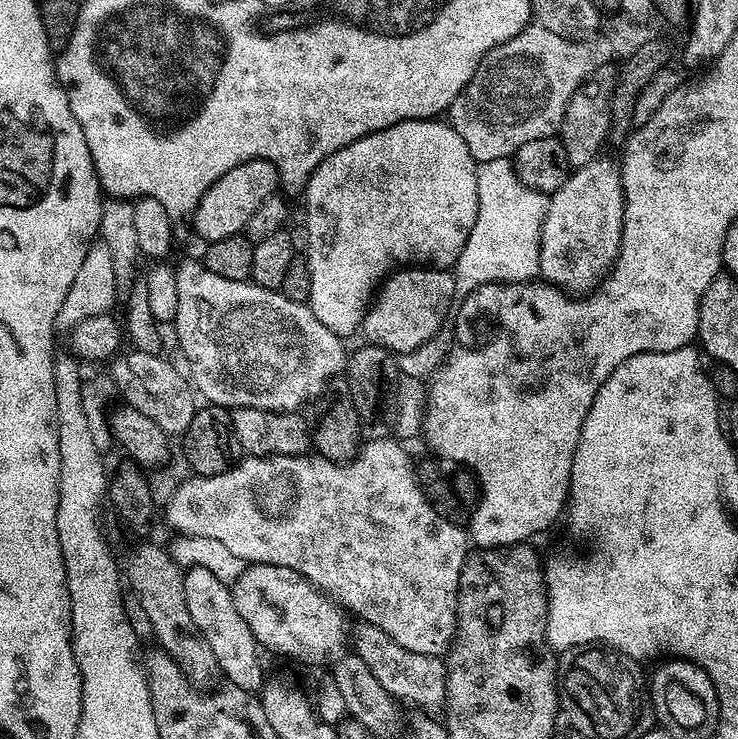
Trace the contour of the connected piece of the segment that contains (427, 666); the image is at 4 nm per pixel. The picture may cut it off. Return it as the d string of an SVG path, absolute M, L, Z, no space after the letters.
M363 622L357 623L357 625L357 628L353 627L350 632L351 647L356 647L353 648L355 656L362 658L362 662L366 662L367 668L370 669L370 674L374 674L374 678L378 678L378 682L382 682L382 690L386 690L398 702L406 700L417 704L420 710L439 709L443 705L448 670L441 657L414 654L414 650L406 650L406 646L398 646L398 642L394 642L394 638L390 638L390 634L382 634L382 630L378 630L378 626Z

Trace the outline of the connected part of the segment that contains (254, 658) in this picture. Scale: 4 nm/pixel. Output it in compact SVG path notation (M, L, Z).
M194 565L184 572L184 589L186 606L190 610L190 622L194 622L196 631L204 639L206 646L210 646L210 654L214 654L217 669L222 673L223 679L225 676L229 685L245 688L253 694L259 693L266 684L264 664L260 661L262 647L238 614L232 593L226 584L210 570Z

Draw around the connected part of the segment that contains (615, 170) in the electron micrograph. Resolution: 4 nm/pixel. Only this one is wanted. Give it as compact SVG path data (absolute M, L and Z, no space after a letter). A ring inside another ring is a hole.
M597 158L586 162L586 166L575 169L569 175L567 182L560 187L557 192L551 193L547 197L546 207L542 213L542 234L540 235L540 271L539 275L547 283L569 293L569 294L588 294L593 291L603 281L604 277L612 271L612 265L616 263L616 256L620 252L620 239L624 233L624 191L622 190L622 178L620 177L620 165L615 159L604 160Z

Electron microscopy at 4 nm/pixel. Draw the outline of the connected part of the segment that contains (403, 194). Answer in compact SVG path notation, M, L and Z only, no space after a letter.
M440 118L403 120L389 128L383 128L377 132L368 132L350 146L346 146L325 158L308 177L308 186L302 193L304 212L308 215L308 253L306 253L306 259L310 270L310 294L307 303L310 305L312 313L318 318L318 322L322 322L322 326L326 326L335 336L348 338L348 335L355 328L357 331L361 327L364 314L370 307L374 293L393 272L403 269L405 266L431 266L441 270L451 269L462 254L462 250L470 238L470 230L478 218L481 198L478 194L477 167L478 161L472 157L470 150L466 150L466 142L462 142L462 134L458 134L458 130L454 130L451 123Z

